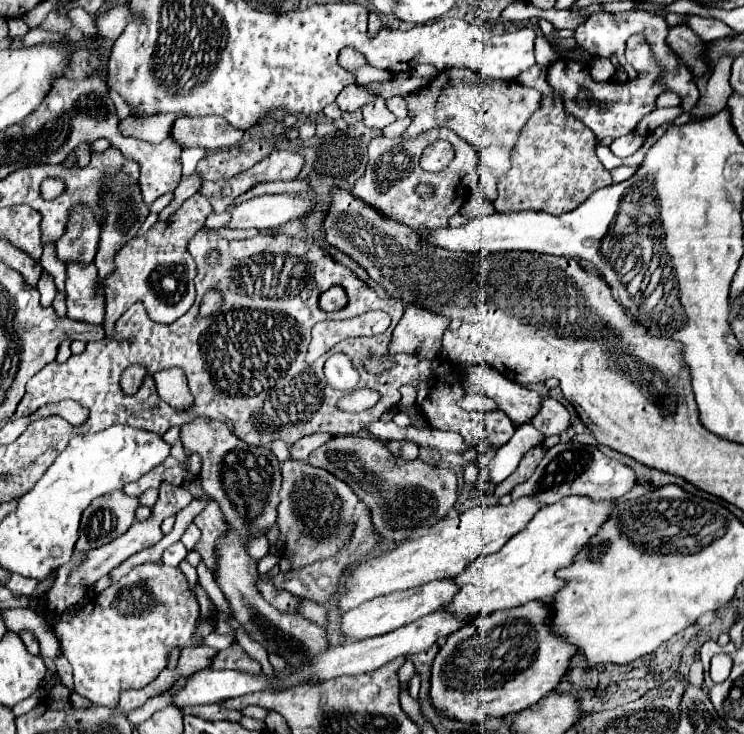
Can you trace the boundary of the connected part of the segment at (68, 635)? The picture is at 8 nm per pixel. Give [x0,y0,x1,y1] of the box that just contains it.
[54,563,200,707]

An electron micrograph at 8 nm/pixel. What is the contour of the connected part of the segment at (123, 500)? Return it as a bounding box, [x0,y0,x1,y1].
[76,493,138,553]

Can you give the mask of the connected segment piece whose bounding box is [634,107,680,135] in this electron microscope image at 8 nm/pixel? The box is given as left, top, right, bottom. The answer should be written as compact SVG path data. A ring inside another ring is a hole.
M672 107L672 109L654 109L650 111L634 129L634 133L638 135L648 135L650 131L654 131L656 127L660 127L662 123L670 123L678 117L680 113L680 107Z

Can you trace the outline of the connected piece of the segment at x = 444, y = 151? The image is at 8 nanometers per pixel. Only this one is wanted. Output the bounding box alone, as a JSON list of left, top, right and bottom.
[422,141,454,171]

